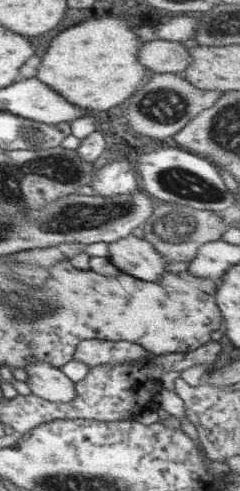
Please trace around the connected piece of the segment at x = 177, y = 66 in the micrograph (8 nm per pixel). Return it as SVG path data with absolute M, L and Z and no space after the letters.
M160 39L144 41L136 53L136 60L152 73L181 74L190 63L188 49L181 42Z

